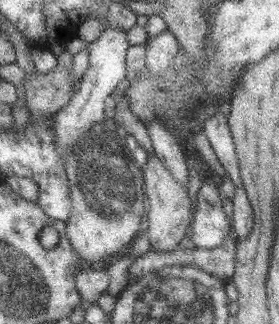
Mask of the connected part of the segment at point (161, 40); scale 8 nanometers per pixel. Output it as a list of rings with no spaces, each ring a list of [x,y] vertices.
[[[169,29],[160,35],[150,38],[147,43],[147,67],[152,75],[165,77],[168,75],[174,57],[182,49],[178,36]]]

